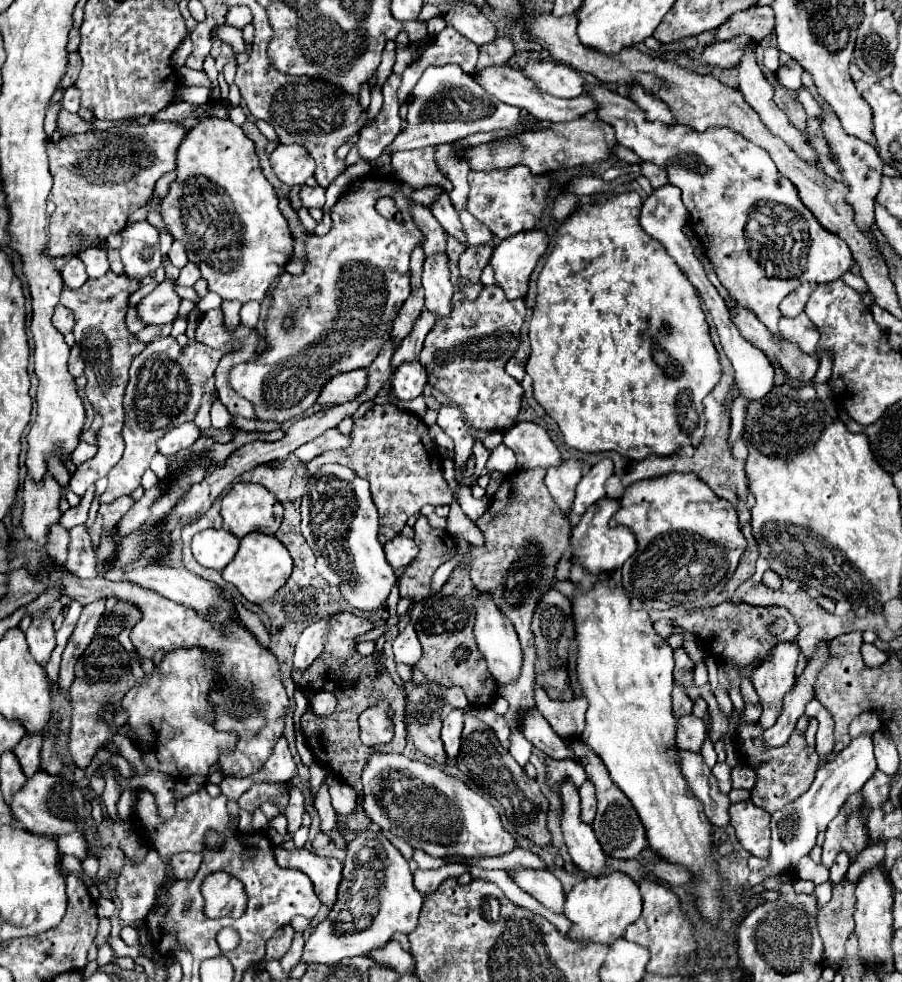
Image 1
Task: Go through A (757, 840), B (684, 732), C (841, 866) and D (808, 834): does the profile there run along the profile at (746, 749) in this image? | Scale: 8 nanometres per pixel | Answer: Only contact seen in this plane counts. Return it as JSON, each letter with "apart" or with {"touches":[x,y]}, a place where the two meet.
{"A":{"touches":[759,806]},"B":"apart","C":"apart","D":{"touches":[799,796]}}

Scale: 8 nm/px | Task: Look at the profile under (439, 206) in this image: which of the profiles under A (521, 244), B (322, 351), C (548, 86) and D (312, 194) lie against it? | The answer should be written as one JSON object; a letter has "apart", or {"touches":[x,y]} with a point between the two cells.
{"A":"apart","B":{"touches":[434,197]},"C":"apart","D":"apart"}

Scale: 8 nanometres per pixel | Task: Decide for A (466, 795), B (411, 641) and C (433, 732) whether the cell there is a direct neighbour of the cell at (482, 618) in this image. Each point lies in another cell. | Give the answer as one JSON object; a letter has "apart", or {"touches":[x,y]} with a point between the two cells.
{"A":"apart","B":"apart","C":"apart"}

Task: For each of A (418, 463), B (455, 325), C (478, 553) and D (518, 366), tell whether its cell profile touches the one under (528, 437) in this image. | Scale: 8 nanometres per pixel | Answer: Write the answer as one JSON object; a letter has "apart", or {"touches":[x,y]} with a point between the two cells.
{"A":"apart","B":{"touches":[510,427]},"C":{"touches":[532,468]},"D":"apart"}

